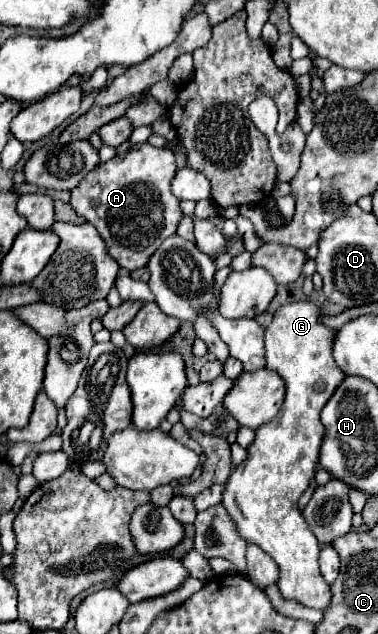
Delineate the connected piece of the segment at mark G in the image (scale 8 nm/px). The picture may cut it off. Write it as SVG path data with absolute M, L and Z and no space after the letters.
M308 300L288 302L276 310L274 320L264 330L266 368L282 376L282 380L286 382L286 398L284 398L282 410L278 412L278 418L274 418L272 422L256 430L256 440L248 446L248 458L238 468L234 468L230 480L226 482L226 492L222 498L222 504L226 506L228 514L234 518L240 536L248 544L256 542L278 564L280 574L278 574L276 586L280 594L284 598L292 598L300 602L302 606L314 608L314 610L326 610L330 606L332 594L330 594L330 584L324 582L318 568L320 542L314 538L308 524L304 522L302 512L298 508L298 498L310 486L310 480L316 474L320 442L324 436L320 410L346 378L346 374L338 368L332 356L334 334L336 330L322 324L322 310L314 302L308 302Z

